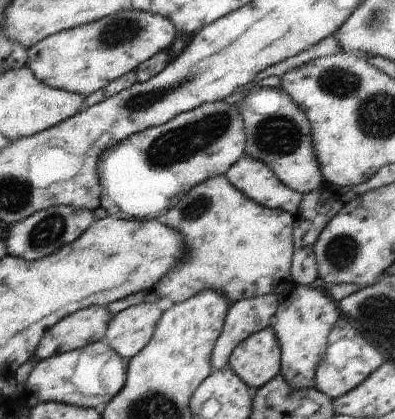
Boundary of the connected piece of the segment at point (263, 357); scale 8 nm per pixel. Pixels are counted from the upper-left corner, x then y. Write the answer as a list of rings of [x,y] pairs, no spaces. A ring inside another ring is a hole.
[[[269,326],[235,347],[229,369],[256,391],[280,373],[280,360],[280,344]]]

